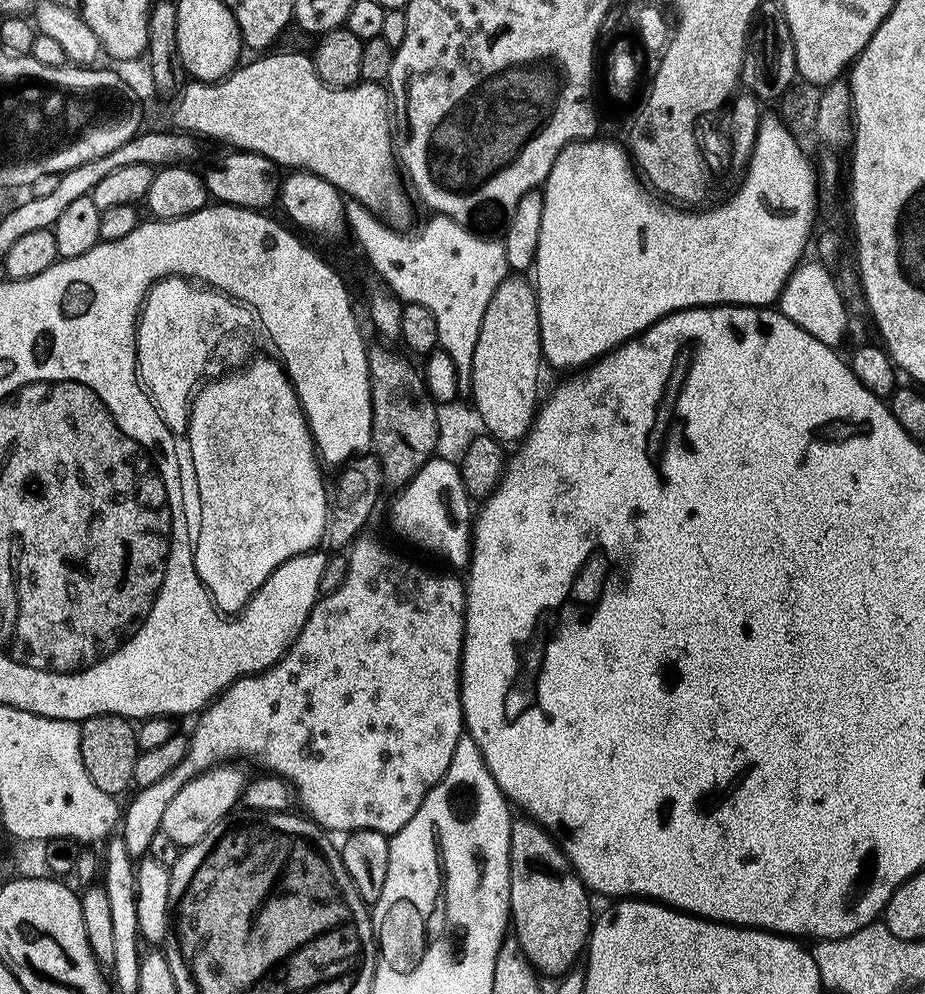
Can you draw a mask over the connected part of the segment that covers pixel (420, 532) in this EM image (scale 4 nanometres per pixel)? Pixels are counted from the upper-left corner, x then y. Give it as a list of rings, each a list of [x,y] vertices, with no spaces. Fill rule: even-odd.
[[[440,459],[427,460],[422,470],[418,470],[418,474],[414,474],[414,478],[397,491],[400,493],[392,500],[392,528],[414,547],[425,548],[441,556],[446,563],[460,568],[456,570],[464,570],[472,558],[474,504],[460,476],[459,467]]]

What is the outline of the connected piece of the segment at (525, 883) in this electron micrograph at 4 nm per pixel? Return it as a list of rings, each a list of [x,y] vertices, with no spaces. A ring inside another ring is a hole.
[[[516,818],[512,821],[510,866],[512,867],[509,898],[510,928],[514,933],[514,938],[522,946],[526,958],[535,966],[537,973],[543,974],[545,977],[548,975],[560,978],[577,967],[576,959],[579,956],[581,959],[588,947],[588,938],[592,935],[594,923],[594,911],[592,912],[592,904],[588,901],[590,893],[581,880],[576,877],[566,854],[556,843],[552,833],[544,831],[543,826],[531,818]]]

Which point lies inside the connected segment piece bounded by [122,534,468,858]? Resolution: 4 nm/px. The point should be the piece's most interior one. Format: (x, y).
(361, 716)

